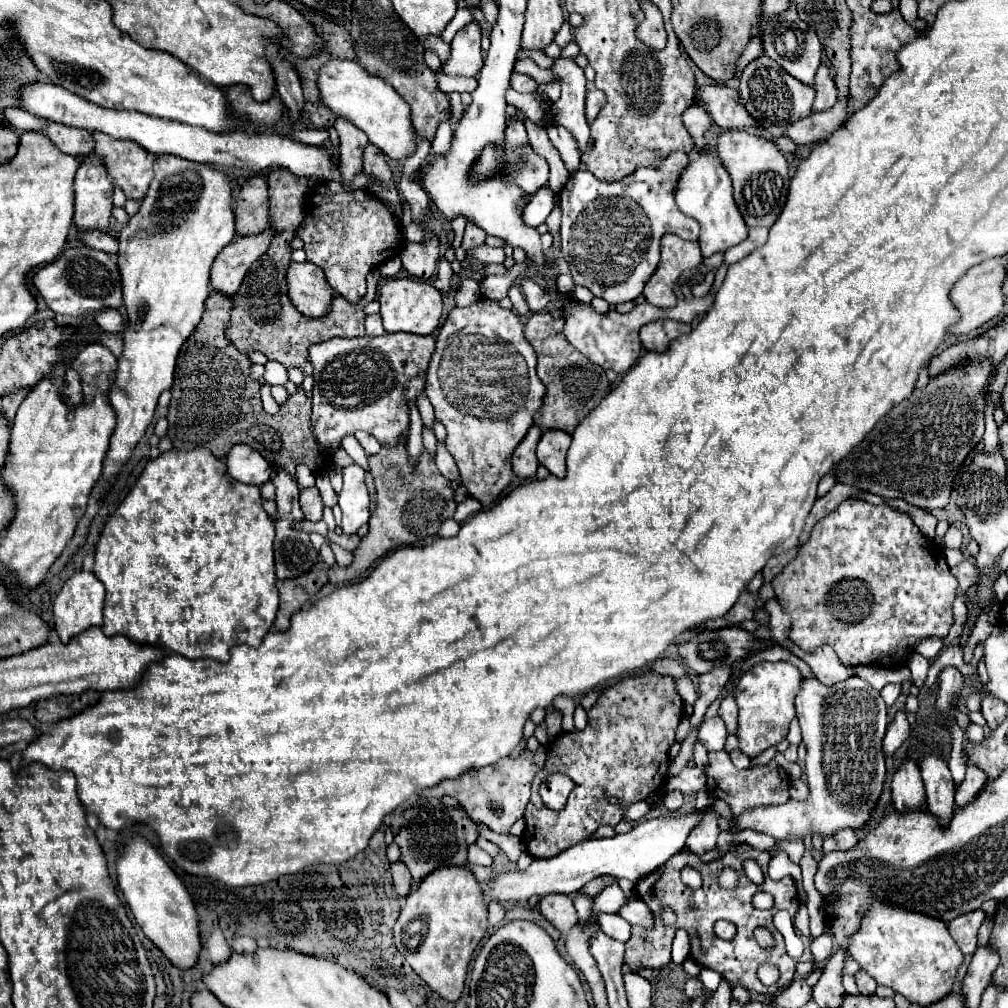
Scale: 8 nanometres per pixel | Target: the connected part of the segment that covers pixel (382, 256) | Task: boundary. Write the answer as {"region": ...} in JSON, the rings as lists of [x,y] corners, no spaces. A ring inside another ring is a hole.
{"region":[[[335,182],[311,186],[305,202],[309,202],[307,216],[297,228],[297,236],[305,242],[307,260],[323,268],[327,282],[339,296],[351,304],[359,304],[365,296],[365,276],[403,248],[395,216],[371,192],[347,192]]]}

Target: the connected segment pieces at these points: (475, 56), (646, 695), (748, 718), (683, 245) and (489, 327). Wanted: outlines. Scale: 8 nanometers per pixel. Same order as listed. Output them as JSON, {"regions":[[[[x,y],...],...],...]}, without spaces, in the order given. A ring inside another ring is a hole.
{"regions":[[[[471,22],[455,34],[449,58],[441,68],[445,74],[477,74],[481,66],[481,28],[477,22]]],[[[639,674],[639,676],[623,678],[617,684],[609,686],[589,710],[587,726],[583,730],[563,732],[561,736],[555,736],[547,748],[547,764],[533,778],[533,788],[531,788],[533,794],[531,794],[531,800],[527,804],[527,814],[525,814],[527,828],[523,832],[523,838],[525,838],[523,842],[527,846],[527,852],[533,858],[553,858],[577,842],[589,840],[599,826],[603,824],[617,826],[625,816],[623,806],[645,800],[647,796],[657,792],[667,780],[669,748],[675,742],[675,728],[681,718],[683,718],[683,700],[677,694],[671,676]],[[555,772],[567,774],[575,782],[575,788],[569,794],[567,806],[563,810],[547,808],[539,796],[541,782],[549,774],[555,774]],[[607,794],[615,796],[623,806],[611,806],[607,802]]],[[[759,662],[735,682],[735,686],[731,688],[731,696],[739,706],[737,740],[743,754],[755,758],[763,750],[777,746],[787,736],[789,722],[795,718],[793,700],[799,692],[801,678],[801,672],[789,662]]],[[[665,234],[661,240],[661,262],[655,270],[655,276],[647,282],[643,296],[649,304],[657,304],[659,308],[673,308],[677,304],[677,296],[673,292],[673,284],[681,276],[681,272],[689,268],[697,268],[703,262],[701,250],[697,242],[683,240],[675,234]]],[[[483,296],[467,308],[455,308],[437,334],[437,348],[427,370],[425,394],[435,408],[435,418],[447,428],[447,450],[461,472],[463,486],[467,486],[469,494],[477,498],[485,508],[493,506],[493,502],[499,498],[501,490],[497,488],[497,480],[505,464],[509,462],[515,446],[529,432],[533,424],[533,414],[543,404],[545,388],[535,374],[535,364],[537,356],[523,336],[521,318],[515,316],[513,310],[503,310],[497,302]],[[475,336],[501,340],[475,340]]]]}

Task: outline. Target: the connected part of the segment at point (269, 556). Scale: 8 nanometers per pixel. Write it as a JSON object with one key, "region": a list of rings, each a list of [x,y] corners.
{"region":[[[203,448],[165,452],[147,462],[135,488],[111,514],[95,548],[93,572],[77,572],[57,594],[53,604],[55,630],[61,642],[67,644],[83,630],[103,624],[107,636],[123,634],[133,642],[171,650],[185,658],[213,658],[227,662],[229,650],[235,644],[259,646],[273,626],[279,606],[273,538],[275,528],[261,508],[259,486],[233,482],[227,476],[225,462]]]}

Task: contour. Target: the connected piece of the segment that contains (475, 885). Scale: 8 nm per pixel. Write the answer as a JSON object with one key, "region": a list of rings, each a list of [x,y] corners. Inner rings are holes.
{"region":[[[463,866],[431,872],[431,876],[427,876],[419,886],[413,886],[411,894],[403,900],[393,932],[395,946],[407,958],[415,974],[441,998],[449,1002],[459,1000],[465,988],[471,956],[487,932],[487,904],[481,884]],[[423,920],[427,922],[427,934],[419,946],[419,922]]]}

